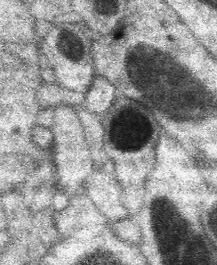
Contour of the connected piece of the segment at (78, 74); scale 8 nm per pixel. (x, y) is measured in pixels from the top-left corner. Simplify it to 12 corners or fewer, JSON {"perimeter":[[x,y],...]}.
{"perimeter":[[50,32],[40,48],[67,92],[86,92],[96,76],[93,54],[68,56]]}

